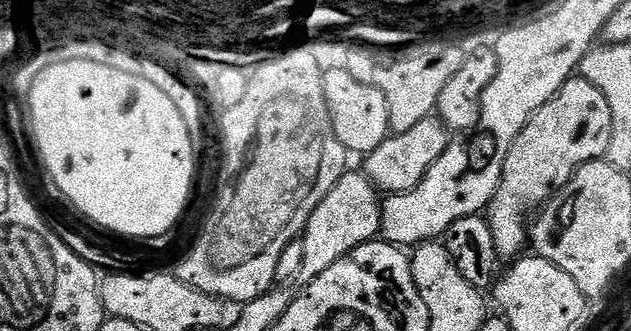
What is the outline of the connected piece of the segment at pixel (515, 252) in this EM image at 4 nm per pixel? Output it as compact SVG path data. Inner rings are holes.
M579 75L566 81L564 87L560 87L560 91L556 91L552 100L544 103L544 107L535 111L528 119L524 131L520 131L520 135L512 143L512 147L508 151L508 159L504 159L504 171L498 184L498 190L488 206L492 239L499 251L505 256L507 253L510 259L514 259L525 250L522 248L527 248L528 222L531 220L532 214L551 200L555 194L565 189L580 166L587 165L589 161L603 160L608 151L611 136L612 114L609 111L607 100L597 87Z

